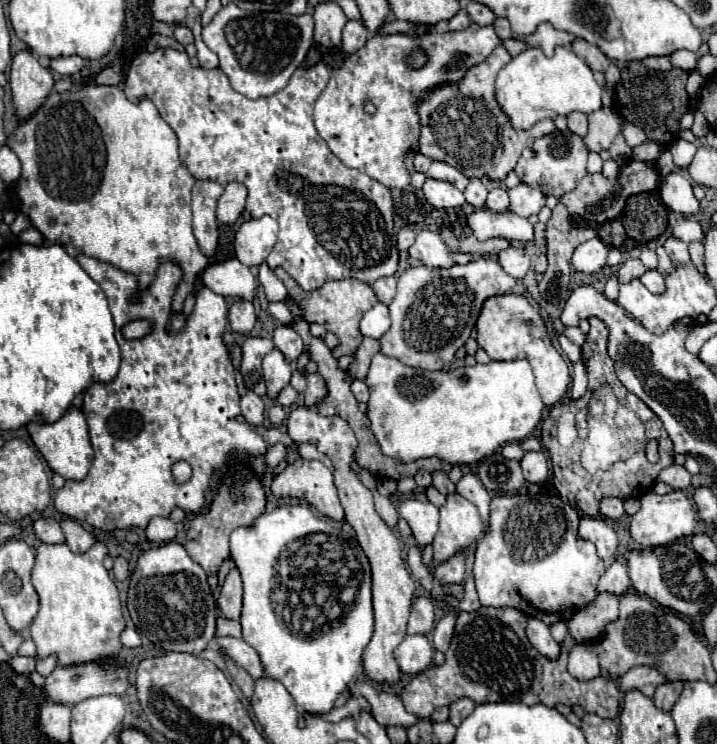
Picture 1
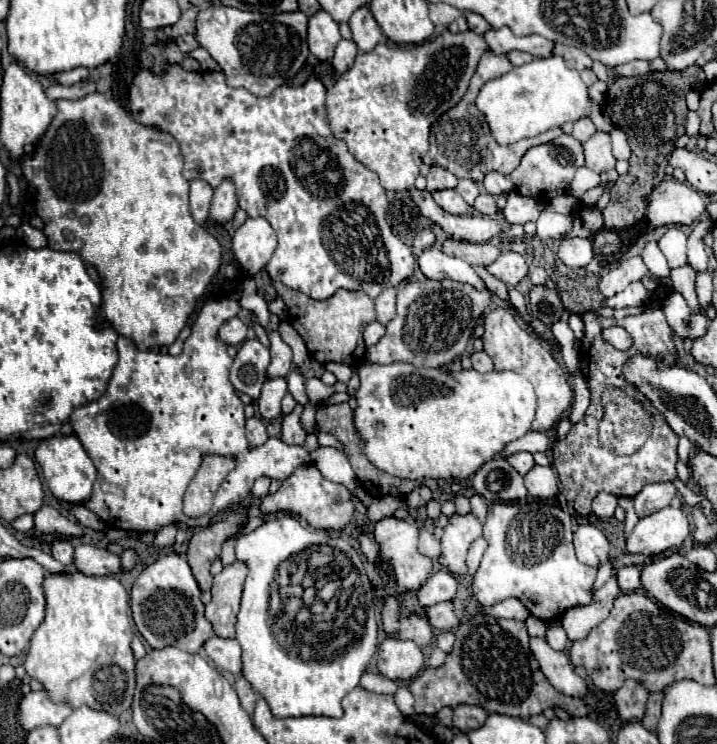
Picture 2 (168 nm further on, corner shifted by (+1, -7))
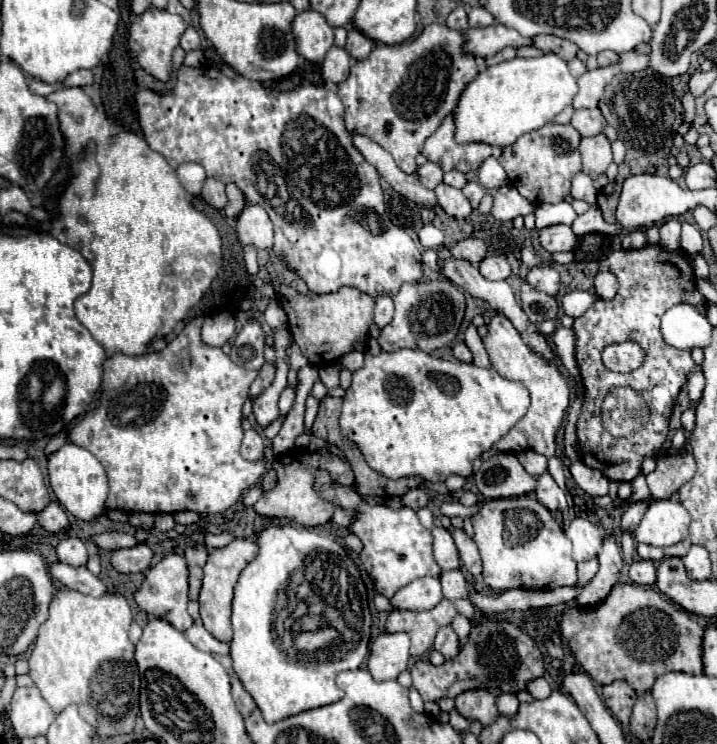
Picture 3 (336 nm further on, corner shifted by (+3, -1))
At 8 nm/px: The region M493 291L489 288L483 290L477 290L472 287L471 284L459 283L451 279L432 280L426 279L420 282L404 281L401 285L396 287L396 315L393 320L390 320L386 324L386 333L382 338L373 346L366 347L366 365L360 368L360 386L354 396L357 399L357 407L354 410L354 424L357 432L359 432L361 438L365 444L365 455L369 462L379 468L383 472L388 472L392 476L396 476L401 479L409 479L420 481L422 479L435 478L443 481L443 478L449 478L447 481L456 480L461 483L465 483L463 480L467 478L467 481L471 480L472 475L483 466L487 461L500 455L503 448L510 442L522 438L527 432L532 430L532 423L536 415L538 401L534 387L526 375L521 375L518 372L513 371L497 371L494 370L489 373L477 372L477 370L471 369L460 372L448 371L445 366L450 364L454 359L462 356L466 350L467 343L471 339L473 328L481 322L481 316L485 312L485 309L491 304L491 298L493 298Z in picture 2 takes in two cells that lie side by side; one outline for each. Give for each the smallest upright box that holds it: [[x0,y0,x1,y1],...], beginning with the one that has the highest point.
[[366,279,493,369],[354,362,538,483]]

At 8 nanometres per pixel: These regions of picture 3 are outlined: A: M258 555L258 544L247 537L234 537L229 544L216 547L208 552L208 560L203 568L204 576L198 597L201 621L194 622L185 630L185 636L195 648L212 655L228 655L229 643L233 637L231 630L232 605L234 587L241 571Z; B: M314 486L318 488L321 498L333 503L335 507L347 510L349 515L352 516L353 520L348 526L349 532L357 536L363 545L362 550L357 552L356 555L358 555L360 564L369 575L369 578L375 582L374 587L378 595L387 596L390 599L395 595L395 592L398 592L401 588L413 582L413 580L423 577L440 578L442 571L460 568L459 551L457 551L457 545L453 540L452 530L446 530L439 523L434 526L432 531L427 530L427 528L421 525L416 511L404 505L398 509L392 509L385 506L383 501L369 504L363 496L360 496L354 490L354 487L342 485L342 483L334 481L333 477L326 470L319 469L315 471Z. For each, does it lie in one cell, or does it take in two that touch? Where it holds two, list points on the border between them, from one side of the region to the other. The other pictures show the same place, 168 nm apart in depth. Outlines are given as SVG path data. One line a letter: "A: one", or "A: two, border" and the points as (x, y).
A: two, border (201, 620), (202, 625), (210, 633), (228, 645)
B: two, border (432, 531), (433, 557), (442, 570)

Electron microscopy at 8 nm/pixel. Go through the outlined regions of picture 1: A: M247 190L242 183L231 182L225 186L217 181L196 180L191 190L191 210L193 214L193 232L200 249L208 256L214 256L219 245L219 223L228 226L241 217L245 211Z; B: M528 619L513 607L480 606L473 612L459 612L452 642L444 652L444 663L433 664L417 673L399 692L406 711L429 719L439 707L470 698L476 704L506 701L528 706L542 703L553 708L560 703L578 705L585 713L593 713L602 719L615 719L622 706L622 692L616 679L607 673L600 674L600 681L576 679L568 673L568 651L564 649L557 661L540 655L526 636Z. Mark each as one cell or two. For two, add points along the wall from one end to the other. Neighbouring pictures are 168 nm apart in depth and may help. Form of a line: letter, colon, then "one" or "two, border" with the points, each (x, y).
A: two, border (224, 186), (217, 198), (215, 208), (215, 216), (218, 223)
B: one

